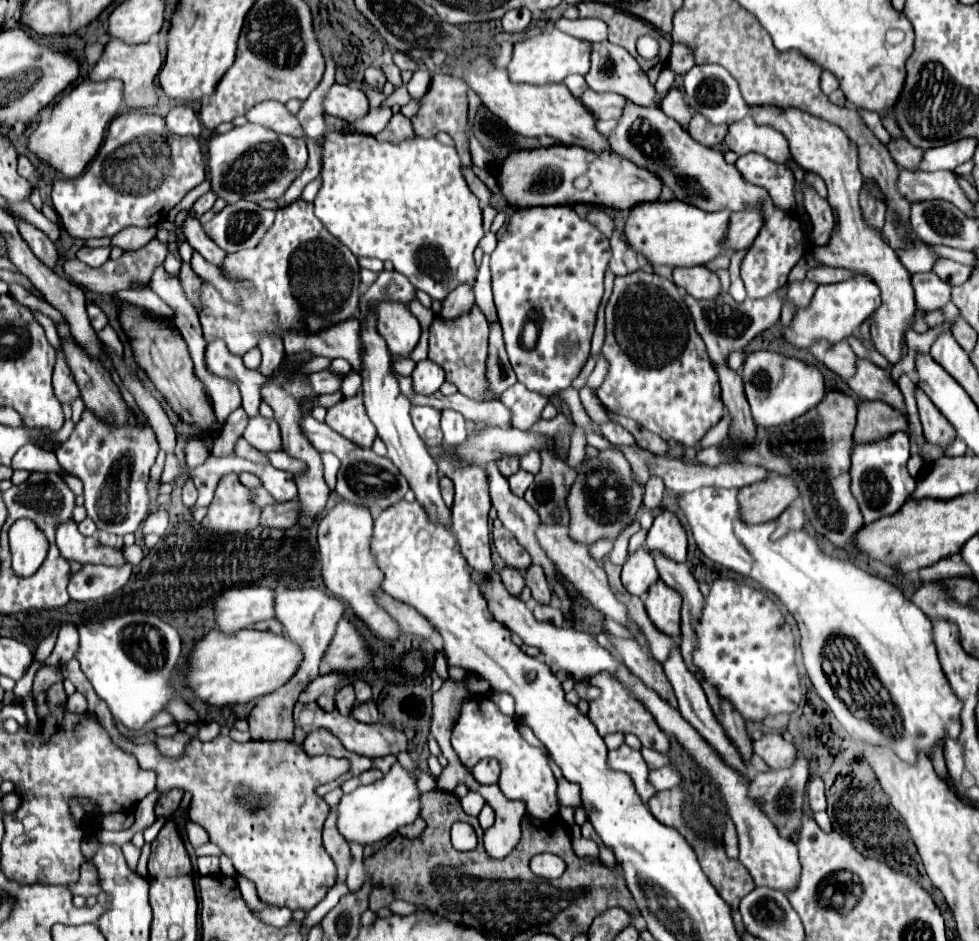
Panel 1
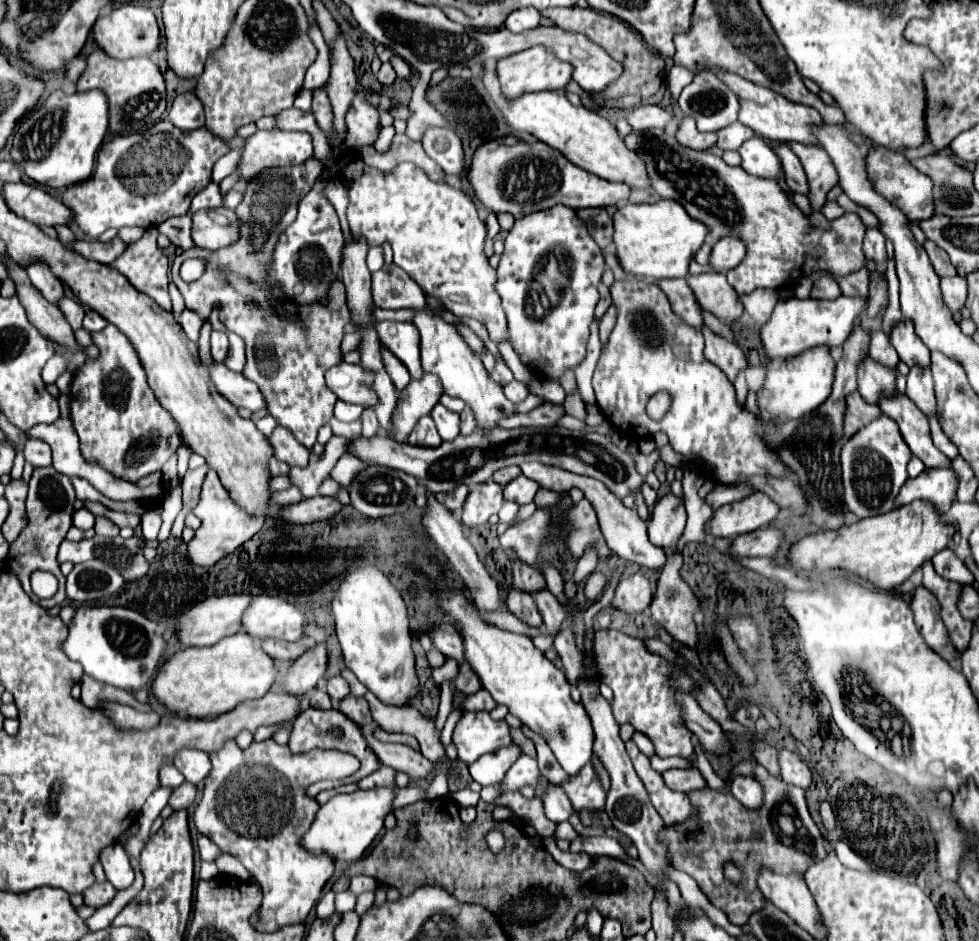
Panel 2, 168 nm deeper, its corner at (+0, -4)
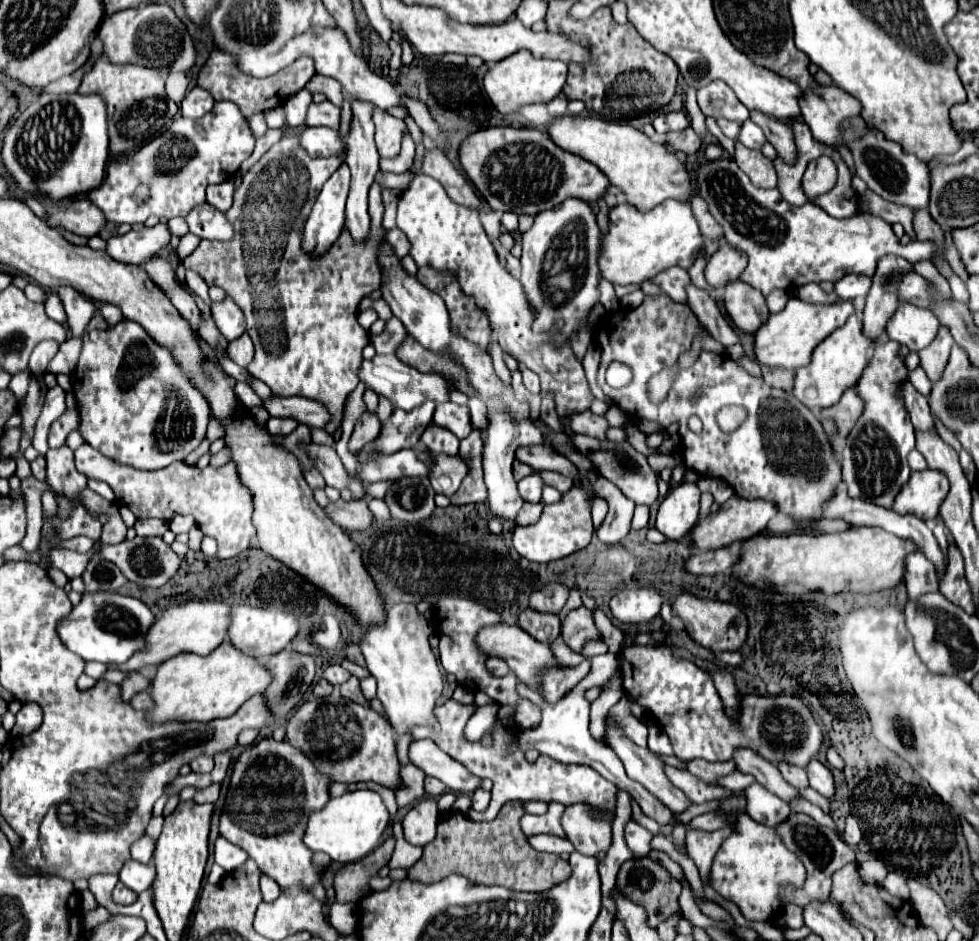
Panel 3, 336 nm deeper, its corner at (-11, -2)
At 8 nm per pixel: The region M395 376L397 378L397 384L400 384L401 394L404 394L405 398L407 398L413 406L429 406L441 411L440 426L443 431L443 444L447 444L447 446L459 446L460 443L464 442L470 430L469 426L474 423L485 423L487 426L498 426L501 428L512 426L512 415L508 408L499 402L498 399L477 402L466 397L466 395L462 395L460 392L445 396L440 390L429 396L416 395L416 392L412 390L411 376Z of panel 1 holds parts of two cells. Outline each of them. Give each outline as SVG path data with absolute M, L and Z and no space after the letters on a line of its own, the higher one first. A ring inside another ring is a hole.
M395 376L397 384L400 384L401 394L404 394L405 398L413 406L429 406L441 412L446 409L458 411L458 413L464 416L468 426L478 422L485 423L487 426L498 426L501 428L512 426L512 415L508 408L499 402L498 399L477 402L466 397L466 395L462 395L460 392L445 396L440 390L429 396L416 395L416 392L412 390L411 376Z
M450 409L441 412L440 426L443 431L443 444L447 446L459 446L466 440L470 430L464 416Z

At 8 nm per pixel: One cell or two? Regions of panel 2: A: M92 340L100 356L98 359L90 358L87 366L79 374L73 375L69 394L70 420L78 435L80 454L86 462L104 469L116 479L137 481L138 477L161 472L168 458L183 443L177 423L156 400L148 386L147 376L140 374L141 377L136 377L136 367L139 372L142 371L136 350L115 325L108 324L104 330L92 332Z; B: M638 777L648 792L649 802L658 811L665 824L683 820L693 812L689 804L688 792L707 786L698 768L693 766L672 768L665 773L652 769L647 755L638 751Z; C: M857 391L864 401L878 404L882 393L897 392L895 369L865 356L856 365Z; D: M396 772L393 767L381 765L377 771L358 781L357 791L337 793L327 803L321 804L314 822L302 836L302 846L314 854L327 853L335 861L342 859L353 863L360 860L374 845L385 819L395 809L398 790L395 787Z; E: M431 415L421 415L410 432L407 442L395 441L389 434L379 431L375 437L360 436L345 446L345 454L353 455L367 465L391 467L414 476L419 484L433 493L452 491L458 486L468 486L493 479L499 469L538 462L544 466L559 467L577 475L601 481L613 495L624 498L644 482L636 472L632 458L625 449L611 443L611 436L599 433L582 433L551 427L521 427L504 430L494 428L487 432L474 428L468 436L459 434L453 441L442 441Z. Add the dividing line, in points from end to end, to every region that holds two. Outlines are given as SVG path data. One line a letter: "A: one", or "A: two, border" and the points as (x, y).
A: one
B: two, border (662, 774), (663, 782), (667, 786), (687, 793)
C: one
D: two, border (394, 787), (382, 786), (358, 789)
E: two, border (443, 441), (438, 446), (414, 445), (406, 442)

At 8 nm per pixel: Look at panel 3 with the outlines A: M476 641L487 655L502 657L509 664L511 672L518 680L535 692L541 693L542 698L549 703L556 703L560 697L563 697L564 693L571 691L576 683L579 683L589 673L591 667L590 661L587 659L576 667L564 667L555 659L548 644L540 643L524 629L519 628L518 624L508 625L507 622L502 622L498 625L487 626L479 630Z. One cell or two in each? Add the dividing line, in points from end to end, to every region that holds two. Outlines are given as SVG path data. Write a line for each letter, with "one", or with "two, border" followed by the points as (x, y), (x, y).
A: two, border (564, 668), (551, 667), (543, 673), (541, 692)

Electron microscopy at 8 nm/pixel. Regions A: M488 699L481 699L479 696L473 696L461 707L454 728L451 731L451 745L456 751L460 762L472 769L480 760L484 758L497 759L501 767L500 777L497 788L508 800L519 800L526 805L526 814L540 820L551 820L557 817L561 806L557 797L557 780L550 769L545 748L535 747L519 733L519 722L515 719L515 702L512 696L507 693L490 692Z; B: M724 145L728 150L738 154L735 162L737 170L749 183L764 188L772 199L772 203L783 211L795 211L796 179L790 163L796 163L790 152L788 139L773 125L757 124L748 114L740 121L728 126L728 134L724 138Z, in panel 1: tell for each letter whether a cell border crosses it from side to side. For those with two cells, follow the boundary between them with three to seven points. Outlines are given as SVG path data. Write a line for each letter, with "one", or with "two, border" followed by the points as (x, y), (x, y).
A: two, border (489, 697), (500, 711), (514, 716)
B: two, border (739, 156), (749, 151), (754, 151), (764, 154), (773, 161), (789, 165)

